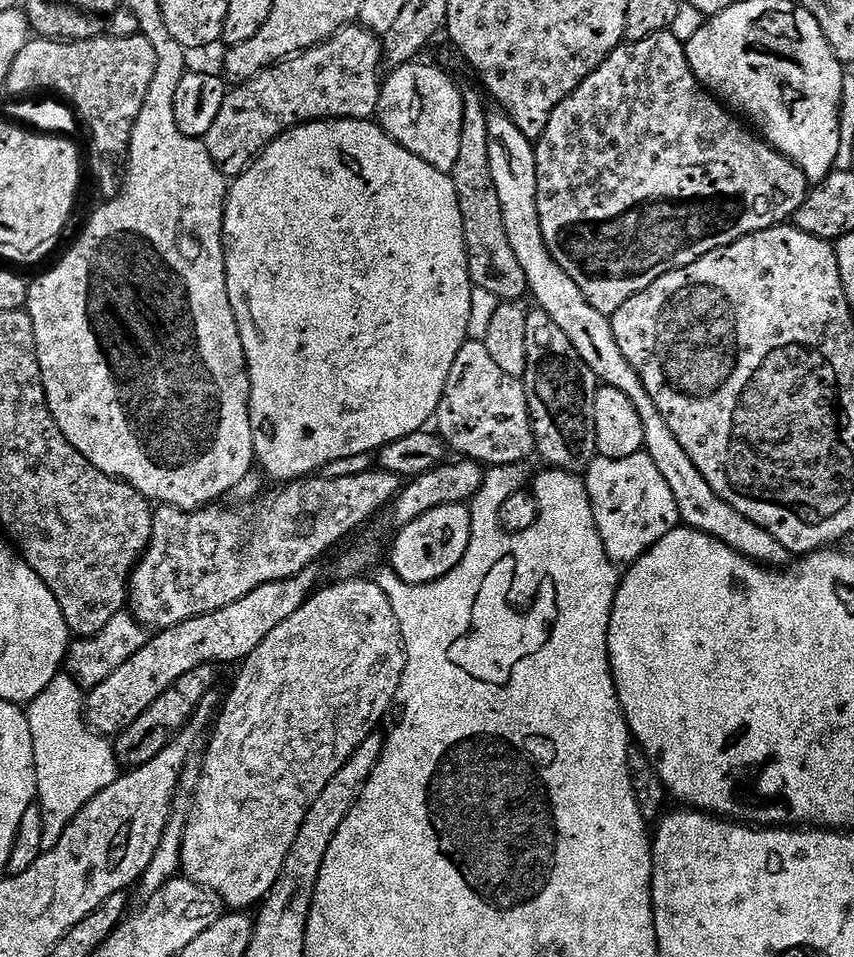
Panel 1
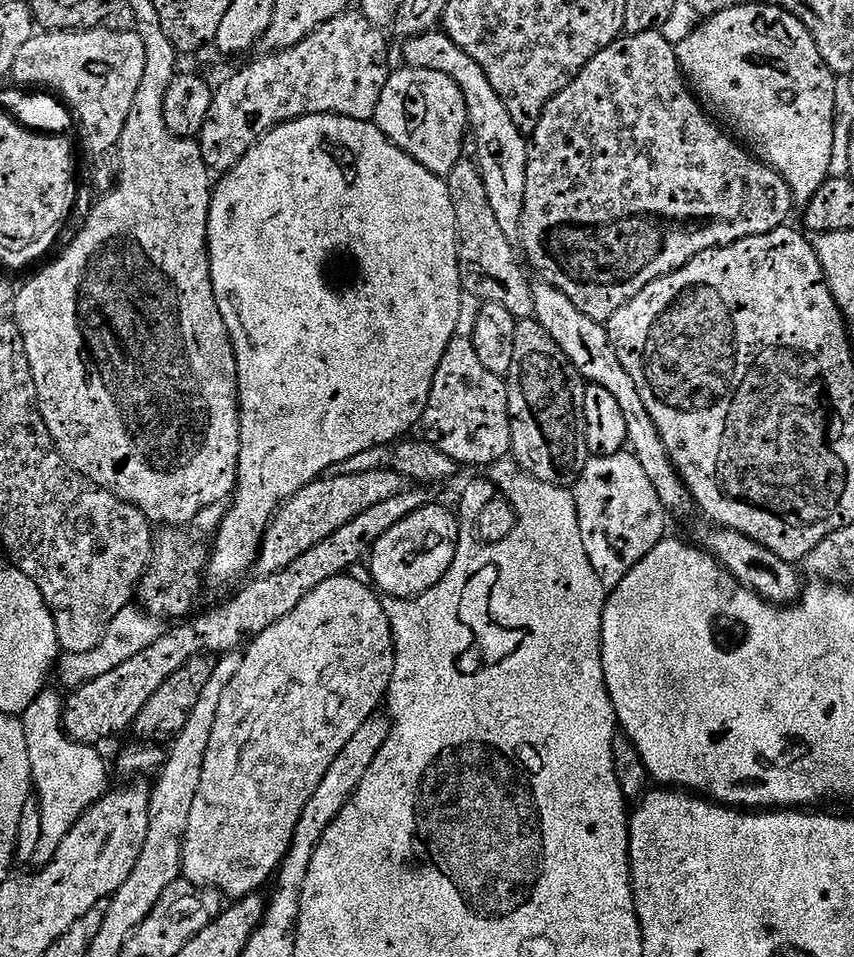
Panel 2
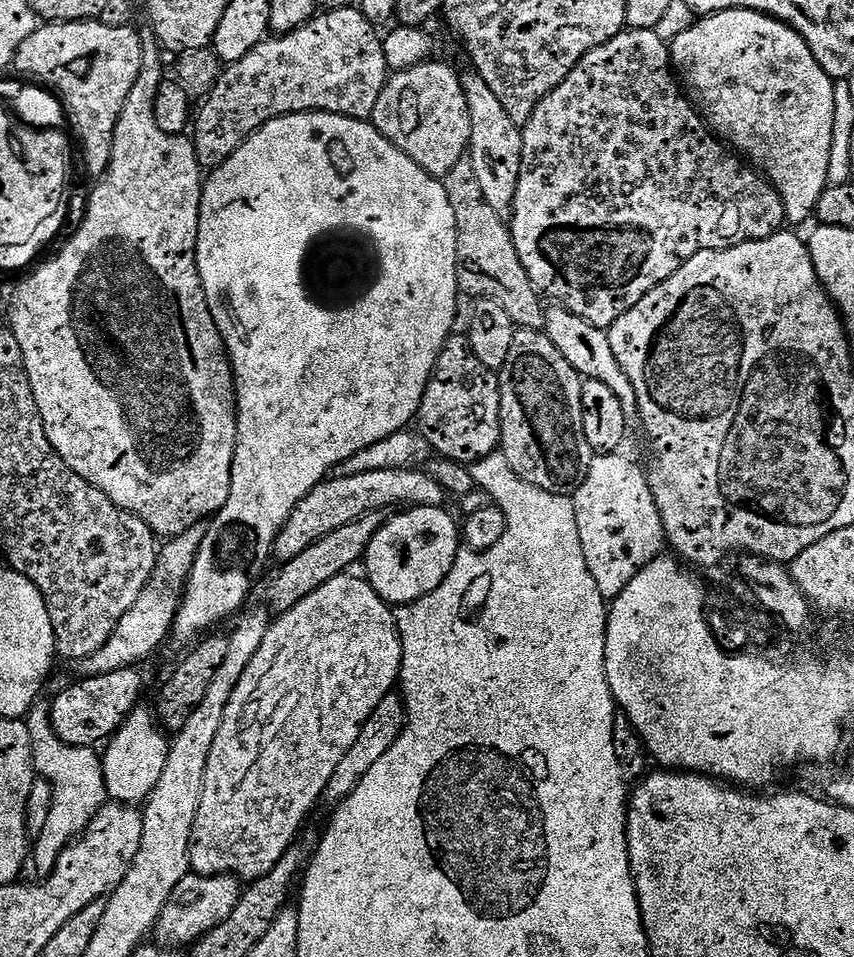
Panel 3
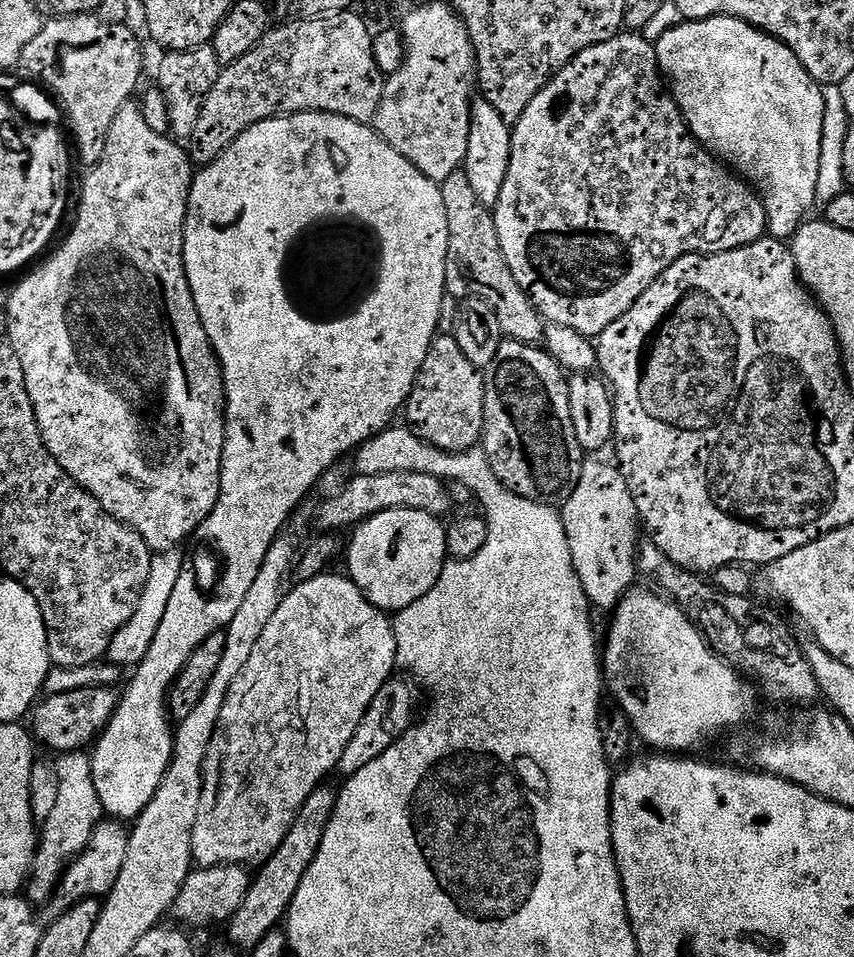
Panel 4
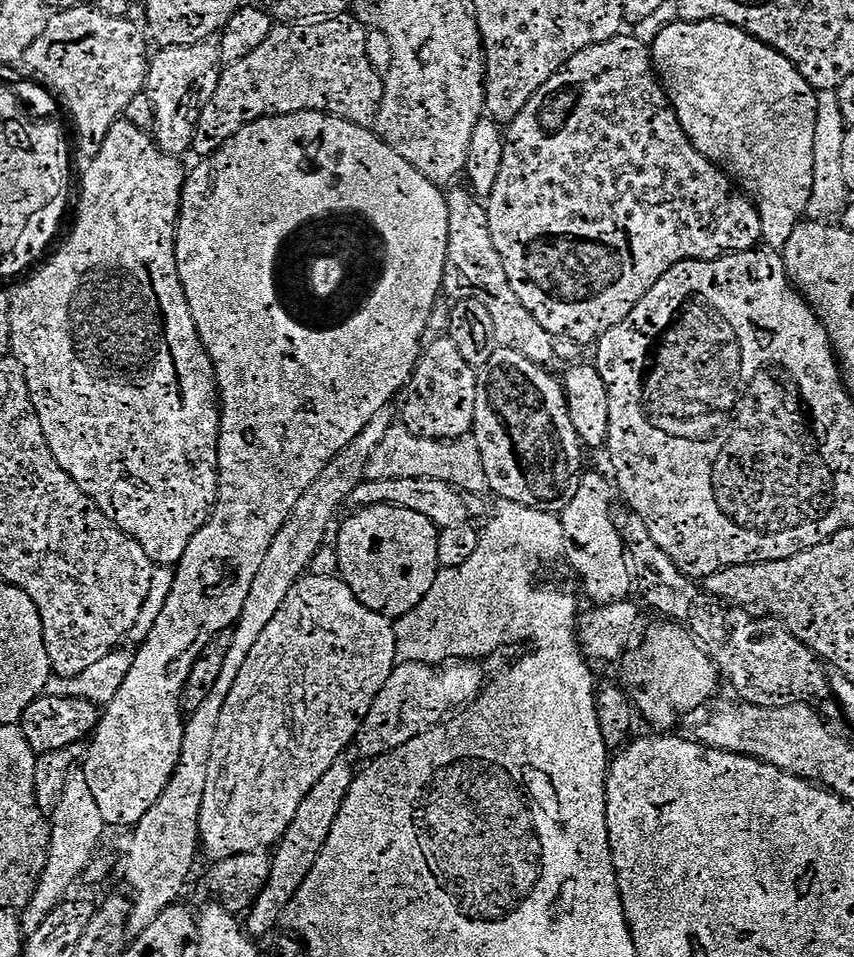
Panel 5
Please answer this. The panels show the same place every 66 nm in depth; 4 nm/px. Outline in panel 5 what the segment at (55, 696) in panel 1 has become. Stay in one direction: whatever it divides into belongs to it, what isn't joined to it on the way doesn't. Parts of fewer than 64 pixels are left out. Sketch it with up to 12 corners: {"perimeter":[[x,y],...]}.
{"perimeter":[[83,771],[50,814],[48,857],[20,935],[27,938],[83,877],[106,825]]}

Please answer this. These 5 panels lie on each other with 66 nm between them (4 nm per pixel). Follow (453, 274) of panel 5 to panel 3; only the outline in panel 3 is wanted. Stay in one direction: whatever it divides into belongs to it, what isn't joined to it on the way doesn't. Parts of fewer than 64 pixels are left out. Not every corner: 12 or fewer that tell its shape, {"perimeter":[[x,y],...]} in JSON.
{"perimeter":[[443,177],[454,210],[456,283],[543,329],[509,225],[478,178]]}

